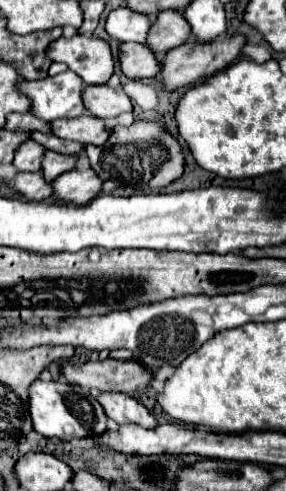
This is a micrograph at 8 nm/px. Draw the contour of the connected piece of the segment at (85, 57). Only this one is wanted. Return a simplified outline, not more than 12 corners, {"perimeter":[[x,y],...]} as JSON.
{"perimeter":[[59,37],[47,57],[87,85],[107,83],[115,65],[103,39]]}

